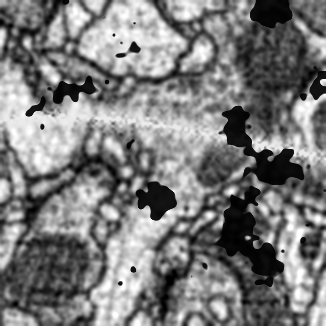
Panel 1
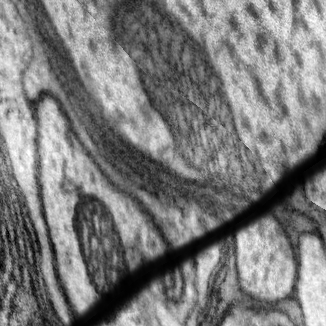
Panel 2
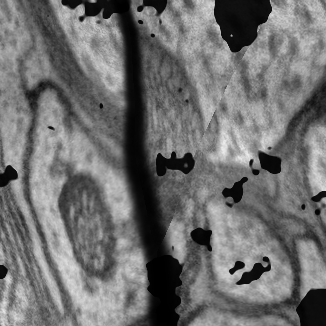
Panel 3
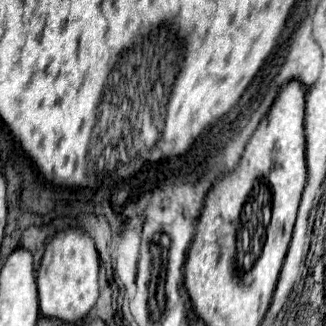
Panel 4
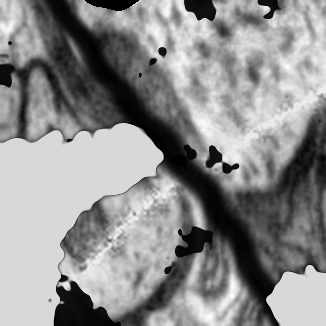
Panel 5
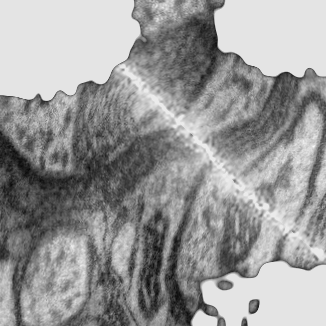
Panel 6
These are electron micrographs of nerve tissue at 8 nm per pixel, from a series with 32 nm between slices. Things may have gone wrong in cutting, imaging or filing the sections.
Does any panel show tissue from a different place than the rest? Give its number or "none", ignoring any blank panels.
1

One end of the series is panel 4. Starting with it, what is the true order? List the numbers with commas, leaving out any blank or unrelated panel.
4, 6, 5, 3, 2

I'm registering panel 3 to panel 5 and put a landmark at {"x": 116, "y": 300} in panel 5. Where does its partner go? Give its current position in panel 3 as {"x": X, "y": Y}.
{"x": 107, "y": 322}

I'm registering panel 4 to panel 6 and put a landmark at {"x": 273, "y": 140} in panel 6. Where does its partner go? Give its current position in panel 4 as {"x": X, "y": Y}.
{"x": 252, "y": 125}

